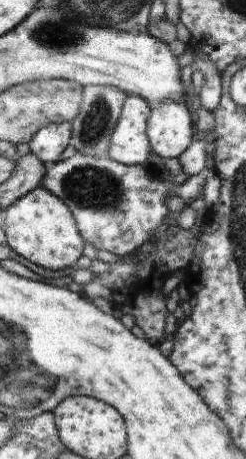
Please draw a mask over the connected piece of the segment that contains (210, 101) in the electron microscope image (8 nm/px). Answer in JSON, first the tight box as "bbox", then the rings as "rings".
{"bbox":[194,50,222,112],"rings":[[[197,50],[194,57],[194,66],[201,70],[205,77],[205,83],[199,91],[201,105],[205,109],[213,112],[219,105],[222,95],[222,76],[221,72],[207,59],[207,55]]]}

